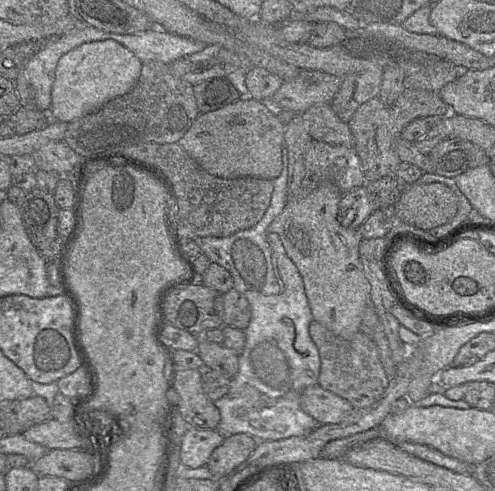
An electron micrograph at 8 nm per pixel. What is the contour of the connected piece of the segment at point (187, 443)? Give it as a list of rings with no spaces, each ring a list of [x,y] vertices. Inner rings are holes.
[[[190,428],[183,436],[180,460],[183,466],[196,469],[206,466],[212,452],[224,441],[218,430]]]

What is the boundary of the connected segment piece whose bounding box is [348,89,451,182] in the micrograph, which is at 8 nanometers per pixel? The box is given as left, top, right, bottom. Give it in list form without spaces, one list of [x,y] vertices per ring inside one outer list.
[[[405,89],[393,106],[387,106],[376,97],[363,103],[348,122],[354,137],[354,148],[360,157],[366,182],[387,175],[395,175],[400,159],[395,151],[395,141],[404,127],[418,118],[444,117],[451,113],[450,107],[439,94],[424,89]]]

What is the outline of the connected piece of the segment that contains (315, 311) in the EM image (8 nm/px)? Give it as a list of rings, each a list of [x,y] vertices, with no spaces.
[[[321,183],[317,188],[315,188],[311,193],[309,193],[304,198],[289,198],[288,196],[288,200],[283,211],[270,224],[270,231],[278,234],[287,256],[293,261],[303,279],[305,294],[308,299],[313,319],[320,323],[321,325],[323,325],[324,327],[326,327],[335,335],[342,338],[350,338],[352,337],[352,335],[360,331],[360,326],[363,320],[363,312],[368,305],[371,305],[370,304],[371,286],[364,274],[363,266],[361,263],[359,246],[363,238],[359,232],[359,228],[358,229],[345,228],[337,220],[338,205],[342,196],[343,192],[333,183]]]

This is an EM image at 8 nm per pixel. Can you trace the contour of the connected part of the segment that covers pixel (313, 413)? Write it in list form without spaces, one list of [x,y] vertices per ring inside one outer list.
[[[318,384],[309,386],[302,392],[300,407],[320,424],[338,424],[354,410],[349,401]]]

